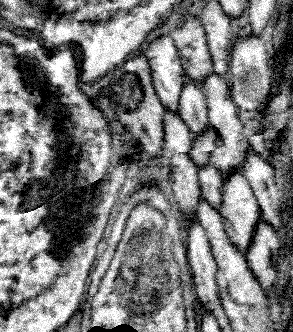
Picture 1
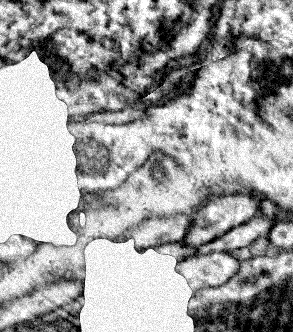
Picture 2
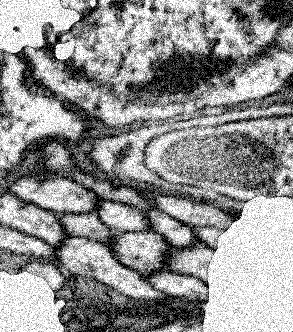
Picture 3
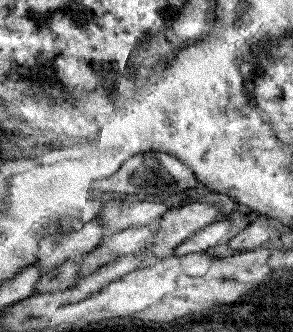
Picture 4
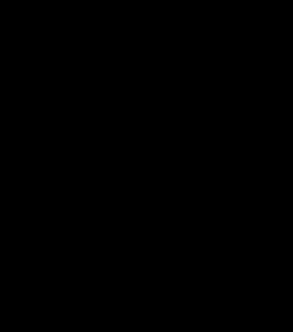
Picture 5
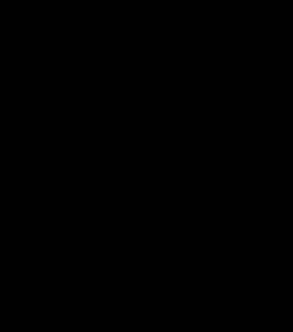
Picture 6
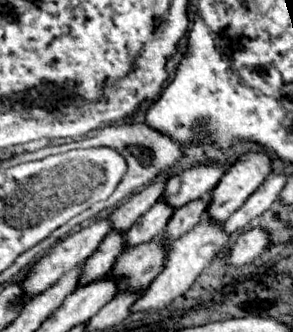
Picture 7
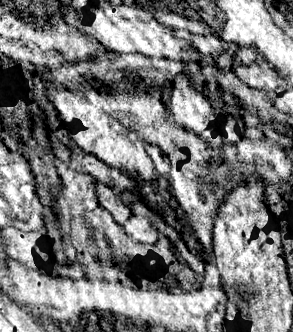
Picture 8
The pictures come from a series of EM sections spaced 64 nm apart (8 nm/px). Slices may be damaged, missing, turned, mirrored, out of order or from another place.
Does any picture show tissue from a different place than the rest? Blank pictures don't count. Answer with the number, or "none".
8

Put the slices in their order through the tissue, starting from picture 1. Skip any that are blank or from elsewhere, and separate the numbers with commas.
1, 3, 7, 2, 4

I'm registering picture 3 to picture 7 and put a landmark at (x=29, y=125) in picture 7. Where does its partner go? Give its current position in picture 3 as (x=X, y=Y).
(x=211, y=88)

